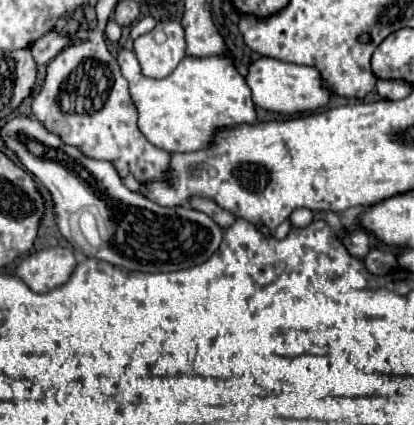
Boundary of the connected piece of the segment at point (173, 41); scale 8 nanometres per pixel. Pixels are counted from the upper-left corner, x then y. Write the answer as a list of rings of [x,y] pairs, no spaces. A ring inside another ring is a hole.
[[[165,20],[135,40],[135,54],[149,78],[165,78],[185,58],[185,34],[179,22]]]

